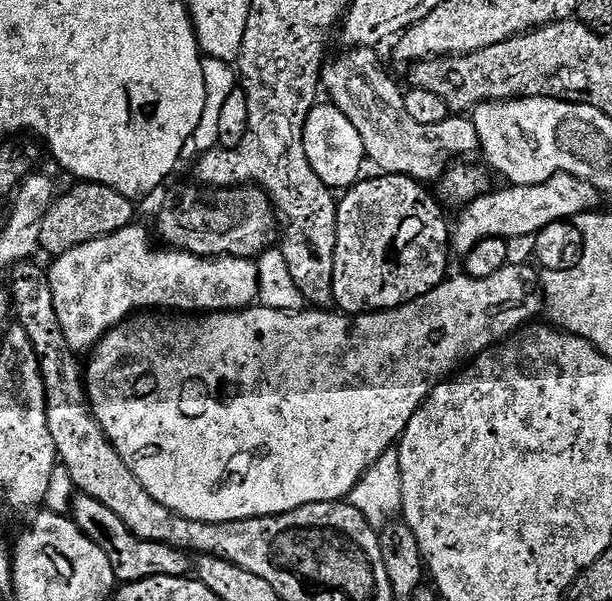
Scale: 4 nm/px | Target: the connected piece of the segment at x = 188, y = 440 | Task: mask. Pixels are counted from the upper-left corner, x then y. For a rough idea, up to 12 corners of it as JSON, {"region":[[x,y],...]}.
{"region":[[542,308],[134,314],[93,417],[199,522],[344,501]]}

